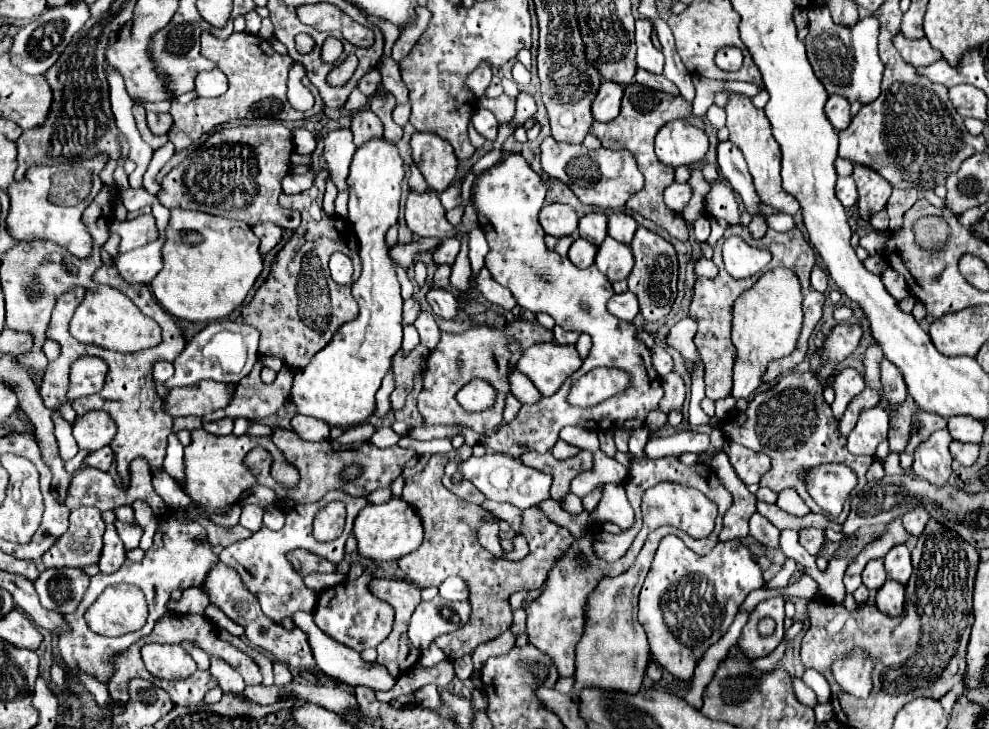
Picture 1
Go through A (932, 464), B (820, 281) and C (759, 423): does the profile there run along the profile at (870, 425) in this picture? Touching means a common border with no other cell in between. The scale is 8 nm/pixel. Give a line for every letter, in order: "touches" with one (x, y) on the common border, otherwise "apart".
A: apart
B: apart
C: touches (853, 453)

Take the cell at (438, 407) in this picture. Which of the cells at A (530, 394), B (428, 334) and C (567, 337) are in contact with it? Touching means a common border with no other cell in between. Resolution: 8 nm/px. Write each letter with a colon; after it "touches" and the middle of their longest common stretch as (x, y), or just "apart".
A: touches (507, 380)
B: touches (438, 342)
C: touches (552, 335)

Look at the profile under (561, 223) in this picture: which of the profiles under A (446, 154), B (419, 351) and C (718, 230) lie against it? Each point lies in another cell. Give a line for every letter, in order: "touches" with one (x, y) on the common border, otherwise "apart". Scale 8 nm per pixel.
A: apart
B: apart
C: apart

